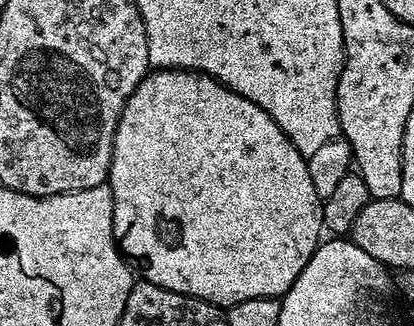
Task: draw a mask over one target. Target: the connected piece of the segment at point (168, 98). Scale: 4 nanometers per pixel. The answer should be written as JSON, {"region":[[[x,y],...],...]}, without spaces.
{"region":[[[161,68],[148,71],[147,75],[133,90],[123,108],[121,118],[117,122],[117,130],[113,138],[111,150],[111,168],[107,179],[113,198],[113,234],[119,251],[132,265],[139,267],[138,275],[149,283],[155,283],[166,291],[191,296],[207,303],[218,305],[226,310],[237,302],[246,302],[248,298],[265,298],[273,296],[282,298],[297,282],[301,270],[309,262],[324,235],[323,205],[317,190],[313,190],[313,182],[309,178],[307,161],[289,142],[289,138],[249,98],[226,88],[220,80],[204,76],[202,72],[193,72],[186,68]]]}

